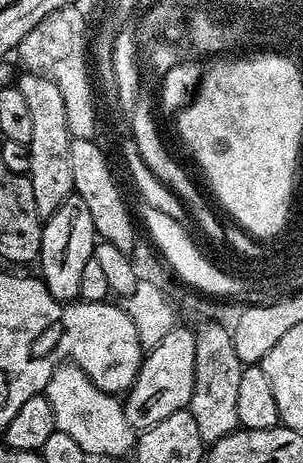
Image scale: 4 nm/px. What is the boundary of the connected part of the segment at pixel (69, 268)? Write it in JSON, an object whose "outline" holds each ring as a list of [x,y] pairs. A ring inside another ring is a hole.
{"outline":[[[72,196],[53,211],[51,217],[43,222],[43,234],[41,235],[41,247],[39,248],[38,268],[43,268],[41,280],[53,295],[53,299],[61,302],[76,300],[81,291],[81,270],[85,263],[95,255],[97,234],[93,227],[93,214],[89,212],[89,206],[85,199]]]}

